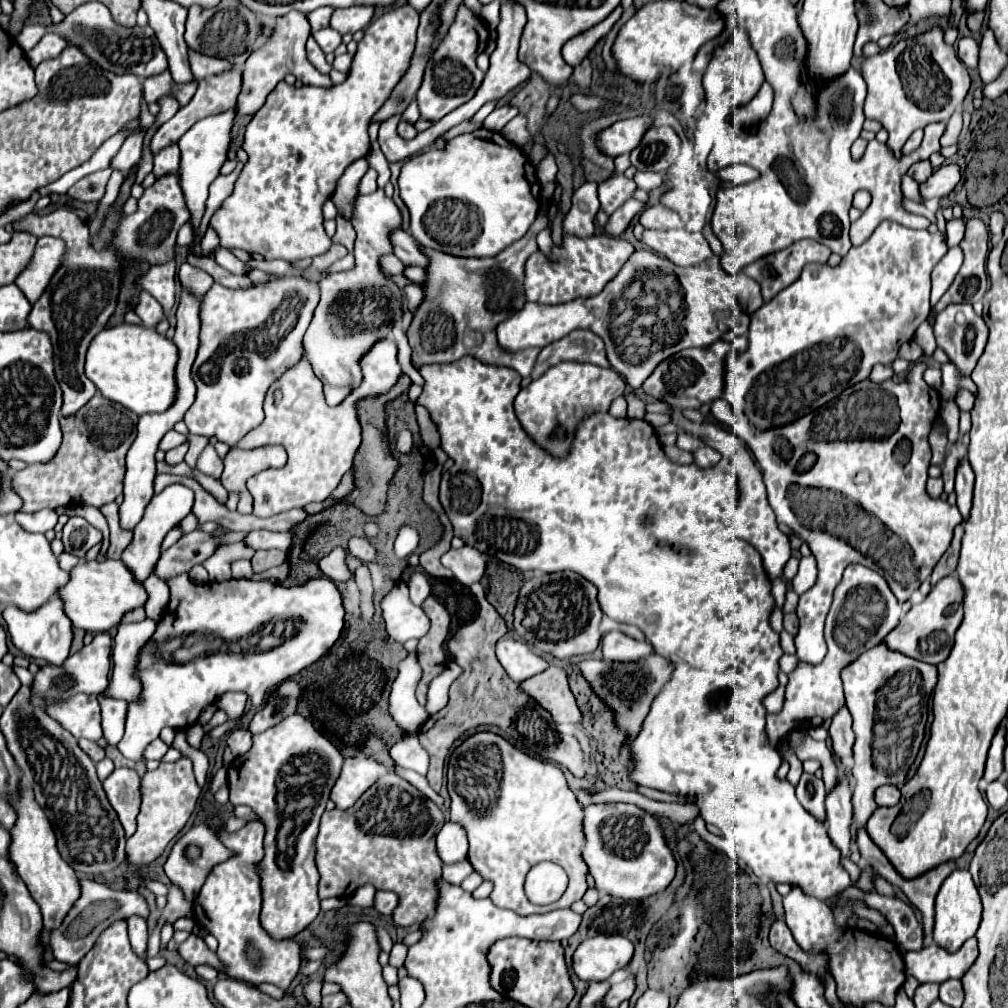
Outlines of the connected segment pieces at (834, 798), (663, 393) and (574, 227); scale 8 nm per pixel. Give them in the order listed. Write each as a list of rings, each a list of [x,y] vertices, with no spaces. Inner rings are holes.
[[[842,776],[836,790],[826,796],[826,824],[828,836],[842,852],[842,858],[850,852],[850,826],[852,826],[852,802],[848,780]]]
[[[718,340],[706,348],[686,348],[670,358],[666,358],[644,382],[644,392],[654,396],[656,400],[664,400],[670,406],[680,410],[684,408],[700,408],[722,396],[724,386],[724,362],[730,352],[730,342]]]
[[[584,182],[572,196],[572,208],[564,218],[564,232],[588,238],[594,234],[594,216],[600,208],[596,196],[596,182]]]

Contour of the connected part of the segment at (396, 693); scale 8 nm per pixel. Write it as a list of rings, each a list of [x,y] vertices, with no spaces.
[[[410,652],[398,664],[398,676],[390,690],[390,716],[404,734],[416,734],[416,730],[420,730],[422,722],[426,722],[428,718],[424,706],[420,706],[414,696],[418,678],[418,660],[416,654]]]

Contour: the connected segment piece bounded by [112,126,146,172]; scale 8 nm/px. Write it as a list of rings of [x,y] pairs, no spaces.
[[[142,126],[140,132],[132,132],[130,136],[126,136],[122,150],[116,154],[116,158],[112,160],[112,168],[118,168],[122,172],[128,172],[134,164],[140,162],[140,154],[142,154],[142,140],[144,140],[146,128]]]

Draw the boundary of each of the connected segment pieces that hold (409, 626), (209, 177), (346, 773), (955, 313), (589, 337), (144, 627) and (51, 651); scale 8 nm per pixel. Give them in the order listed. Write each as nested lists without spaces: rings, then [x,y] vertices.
[[[396,582],[396,586],[380,600],[380,608],[386,622],[386,632],[392,640],[400,642],[426,634],[428,618],[420,606],[410,602],[404,582]]]
[[[236,106],[222,112],[222,114],[202,118],[178,142],[178,146],[182,150],[180,184],[182,184],[182,190],[184,190],[190,214],[192,214],[194,230],[198,228],[200,218],[204,214],[204,202],[208,198],[208,186],[218,176],[218,172],[220,172],[220,168],[222,168],[224,160],[226,160],[226,152],[228,152],[228,144],[230,144],[230,130],[232,130],[234,118],[236,118]]]
[[[362,756],[346,758],[342,764],[342,772],[336,784],[332,786],[330,800],[340,810],[350,808],[360,798],[360,794],[366,792],[376,782],[376,778],[384,772],[386,768],[370,758],[362,758]]]
[[[950,304],[942,312],[936,314],[934,336],[936,336],[938,346],[948,354],[950,362],[958,368],[958,372],[962,376],[970,376],[978,358],[984,352],[984,346],[986,346],[986,340],[988,340],[988,326],[984,324],[982,316],[974,314],[970,304]]]
[[[578,328],[578,330],[572,330],[568,336],[564,336],[562,340],[542,348],[542,352],[534,364],[534,370],[532,370],[532,380],[540,378],[548,368],[560,364],[562,360],[592,362],[602,368],[610,368],[602,338],[590,330]]]
[[[144,618],[142,622],[120,622],[118,632],[114,636],[112,660],[114,670],[108,688],[104,690],[107,696],[128,700],[138,698],[138,678],[134,678],[134,654],[142,650],[142,642],[150,638],[156,630],[156,622],[152,618]]]
[[[52,596],[44,606],[24,612],[18,606],[6,606],[2,612],[2,618],[6,622],[8,634],[12,636],[12,642],[18,650],[22,650],[30,658],[42,658],[50,664],[62,664],[68,658],[70,642],[72,642],[72,626],[66,614],[62,614],[62,604],[56,596]]]

